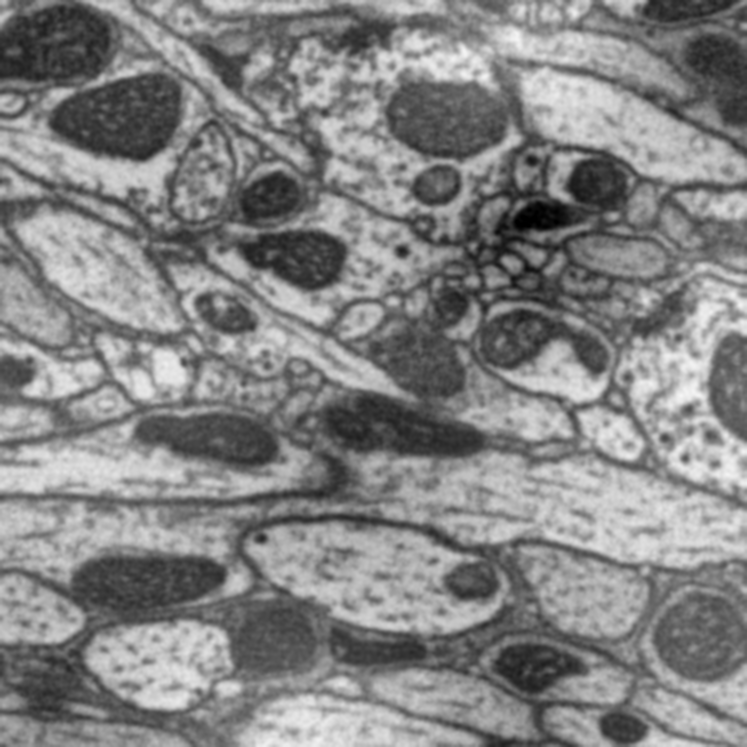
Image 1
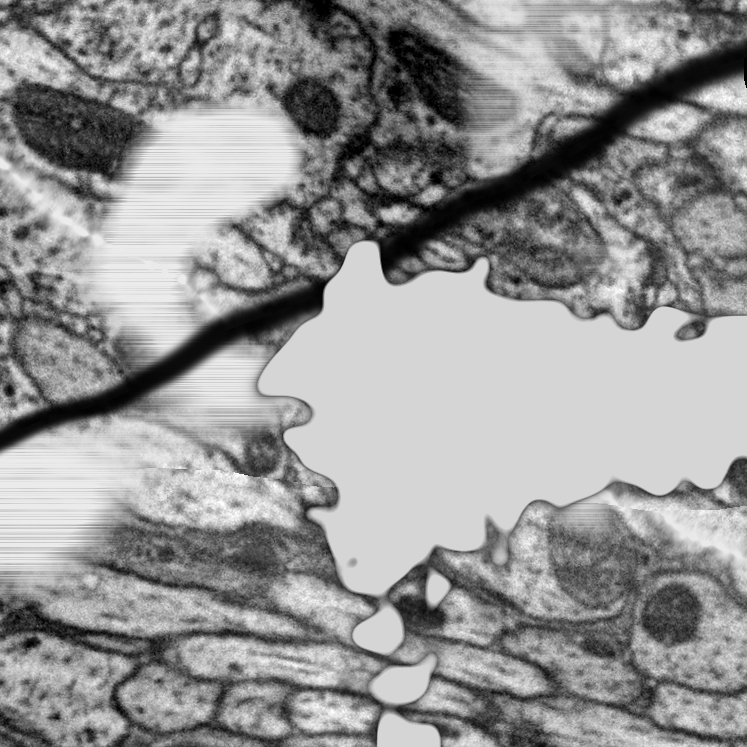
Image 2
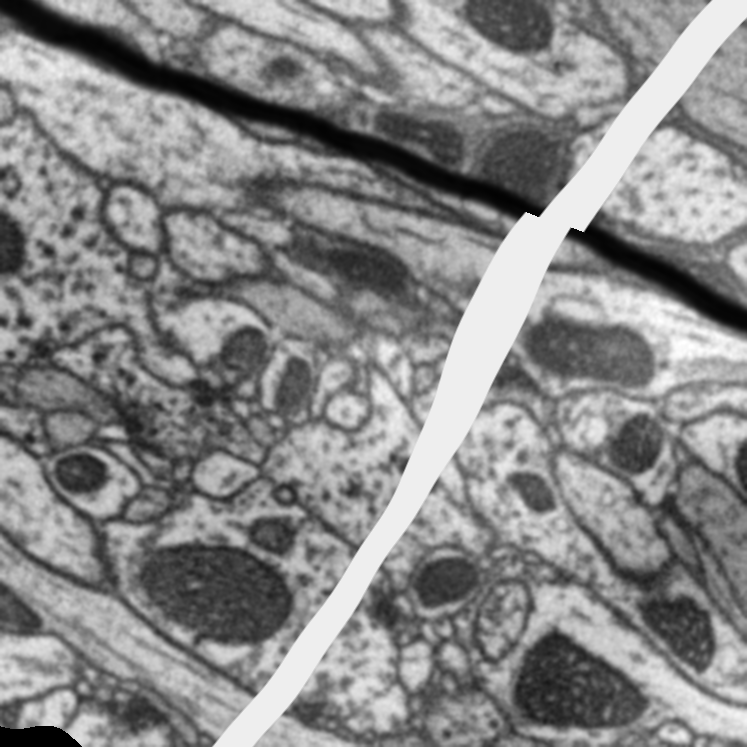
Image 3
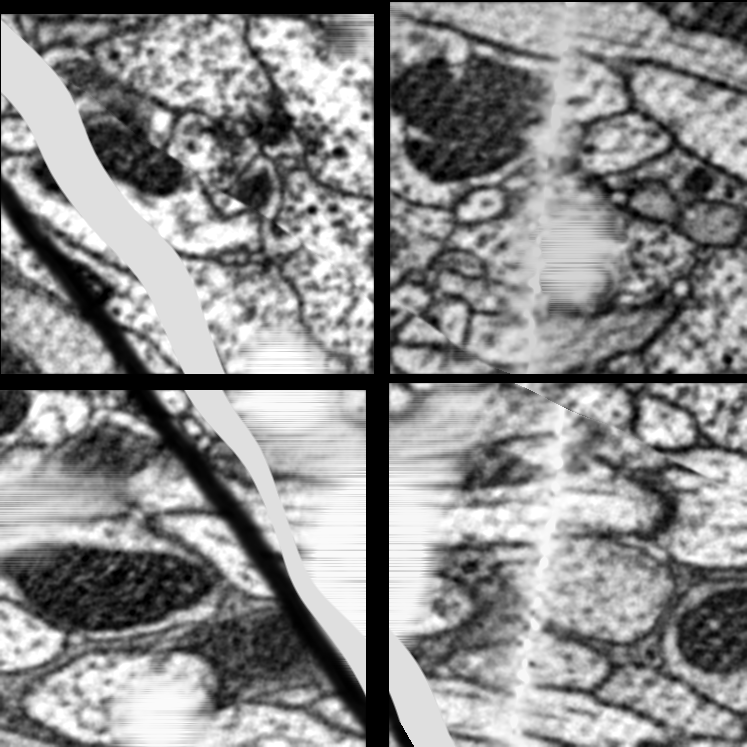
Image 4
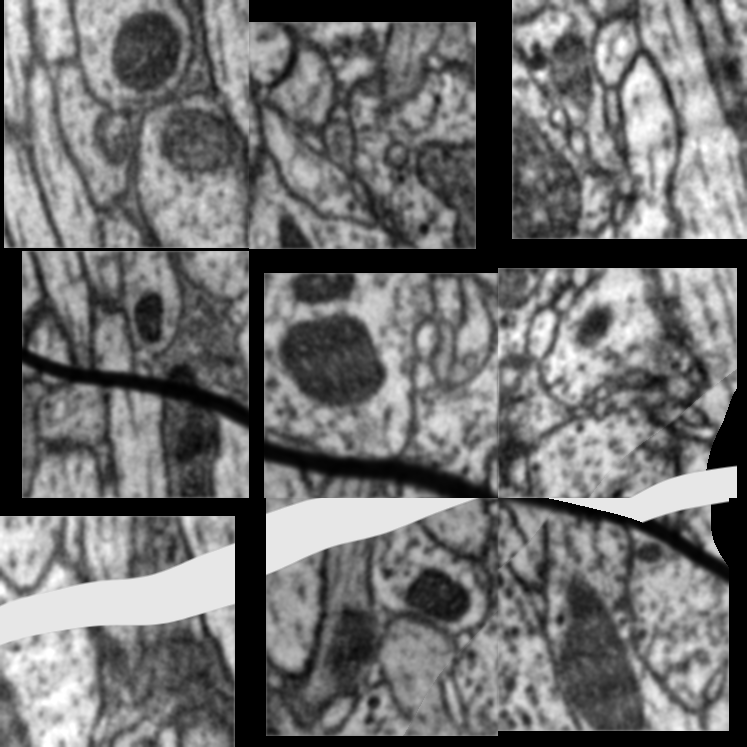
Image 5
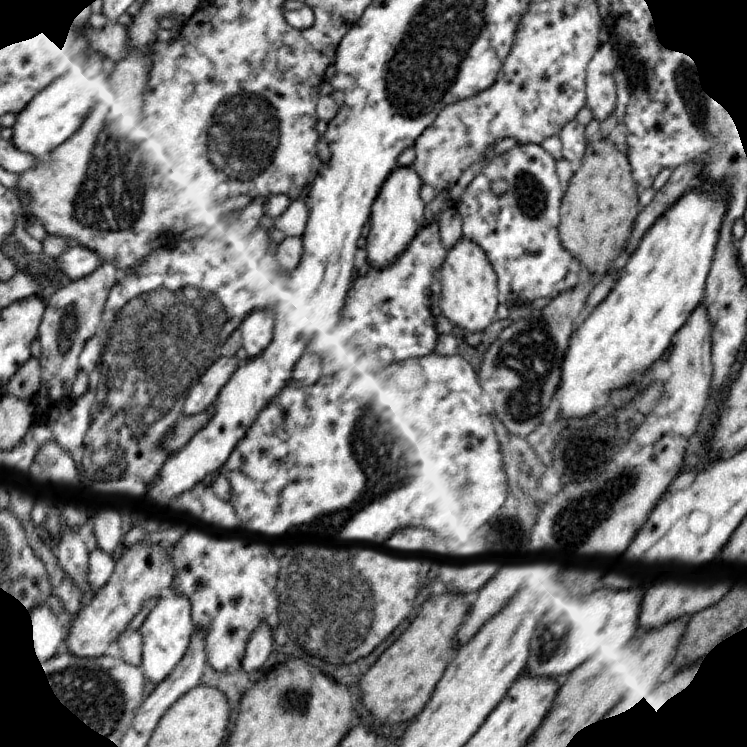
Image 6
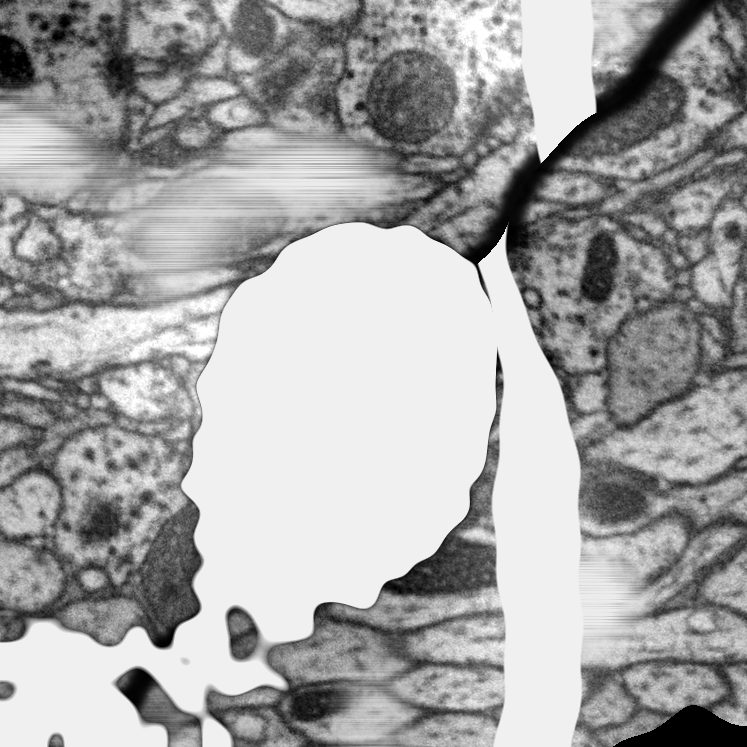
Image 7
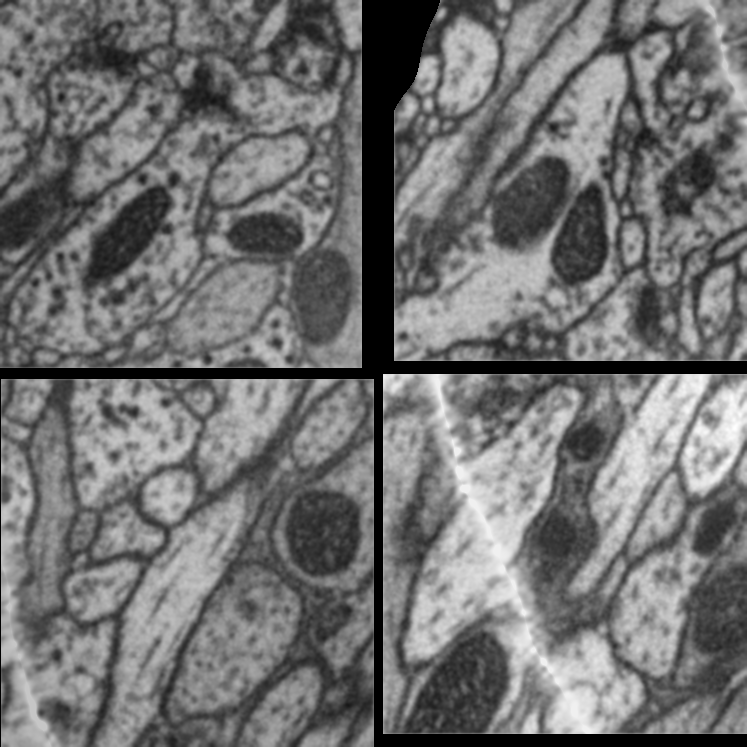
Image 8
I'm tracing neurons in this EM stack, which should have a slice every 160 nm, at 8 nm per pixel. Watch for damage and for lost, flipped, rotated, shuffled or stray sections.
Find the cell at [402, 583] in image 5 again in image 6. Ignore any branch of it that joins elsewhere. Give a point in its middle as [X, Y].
[517, 233]

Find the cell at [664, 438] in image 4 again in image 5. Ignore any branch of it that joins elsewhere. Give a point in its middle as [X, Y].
[267, 47]

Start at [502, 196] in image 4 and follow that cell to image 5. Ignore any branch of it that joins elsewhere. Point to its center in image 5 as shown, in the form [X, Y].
[541, 334]

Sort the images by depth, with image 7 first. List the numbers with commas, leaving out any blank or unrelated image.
7, 6, 2, 5, 8, 4, 3, 1

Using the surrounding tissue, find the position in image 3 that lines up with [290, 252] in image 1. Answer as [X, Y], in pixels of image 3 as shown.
[439, 516]

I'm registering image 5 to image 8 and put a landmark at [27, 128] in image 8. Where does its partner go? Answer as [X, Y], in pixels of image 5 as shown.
[631, 605]

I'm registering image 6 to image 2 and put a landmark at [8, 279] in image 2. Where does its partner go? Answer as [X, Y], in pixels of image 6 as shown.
[604, 74]

